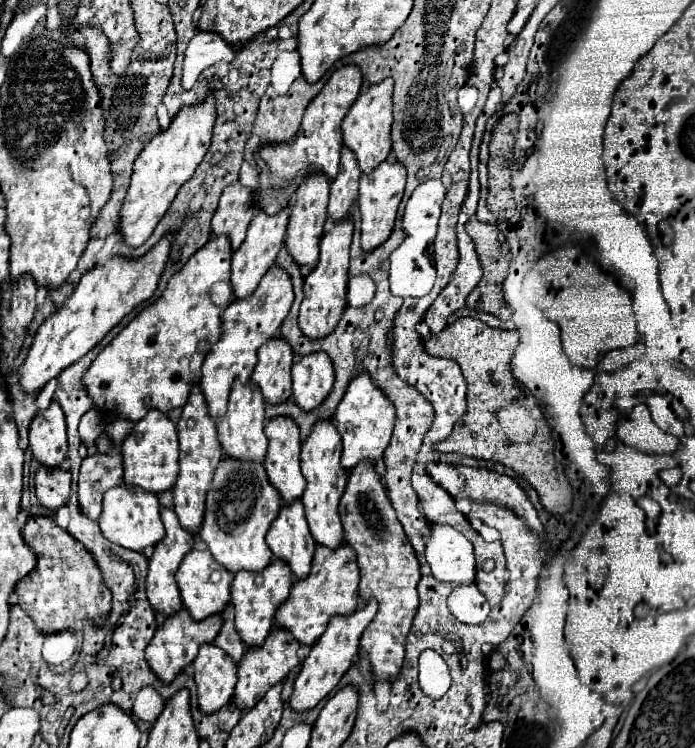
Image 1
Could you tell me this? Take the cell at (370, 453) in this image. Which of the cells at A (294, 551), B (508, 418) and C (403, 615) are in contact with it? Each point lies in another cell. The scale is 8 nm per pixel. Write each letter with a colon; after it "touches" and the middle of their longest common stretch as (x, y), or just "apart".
A: apart
B: apart
C: touches (359, 462)

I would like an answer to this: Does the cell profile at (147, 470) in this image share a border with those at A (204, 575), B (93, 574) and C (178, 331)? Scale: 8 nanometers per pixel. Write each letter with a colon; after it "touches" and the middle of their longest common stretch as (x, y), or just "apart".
A: apart
B: apart
C: touches (149, 409)

